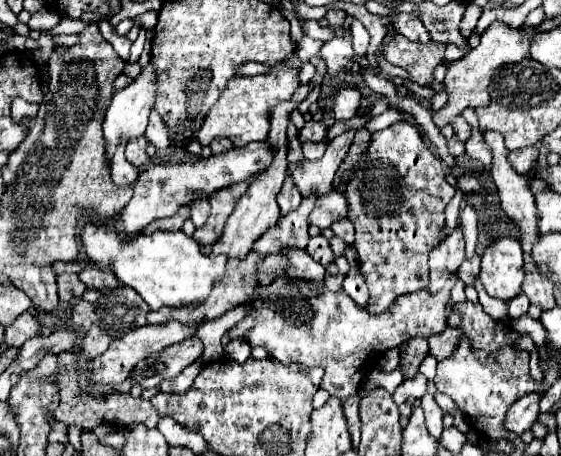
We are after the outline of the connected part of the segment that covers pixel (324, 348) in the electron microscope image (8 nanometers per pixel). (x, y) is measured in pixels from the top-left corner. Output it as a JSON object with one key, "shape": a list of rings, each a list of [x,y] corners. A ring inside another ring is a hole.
{"shape":[[[453,273],[441,293],[429,295],[423,289],[411,295],[403,295],[397,297],[389,311],[371,315],[367,309],[355,305],[355,301],[345,291],[333,293],[327,287],[321,287],[321,295],[313,297],[309,281],[281,277],[269,287],[257,287],[261,299],[255,301],[255,305],[249,305],[247,317],[229,333],[231,339],[247,339],[251,347],[263,345],[269,355],[283,365],[299,363],[307,367],[323,367],[327,375],[320,388],[345,403],[345,399],[360,388],[361,379],[365,377],[365,367],[369,371],[373,361],[387,349],[399,347],[413,337],[437,335],[447,327],[445,305],[449,303],[449,291],[457,279],[457,273]]]}

